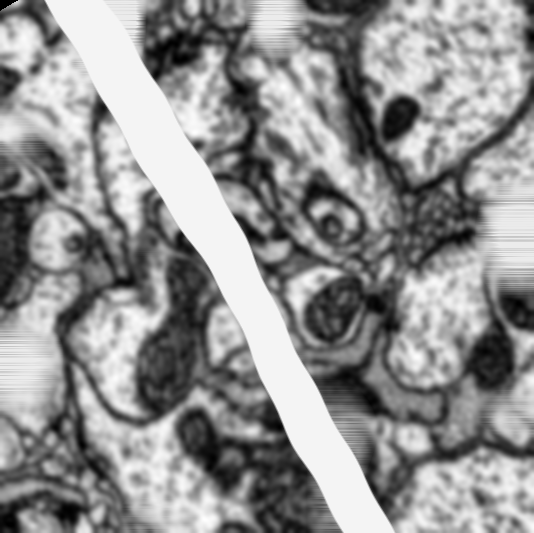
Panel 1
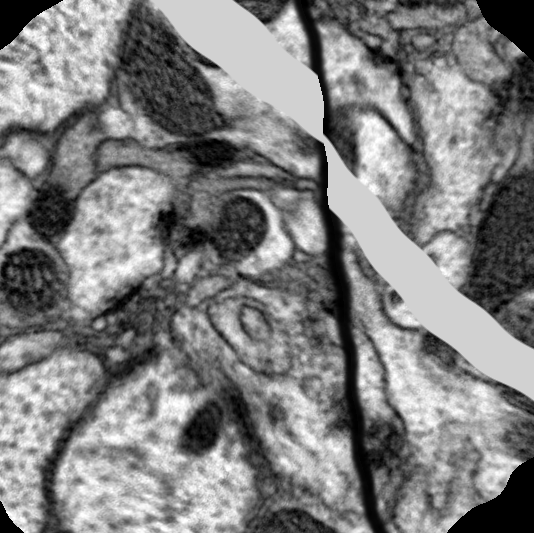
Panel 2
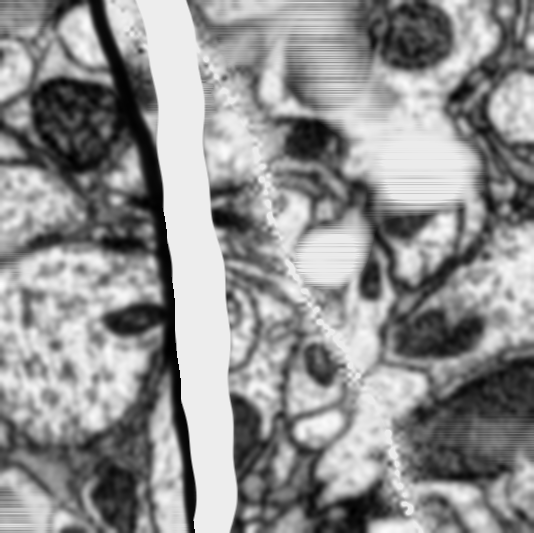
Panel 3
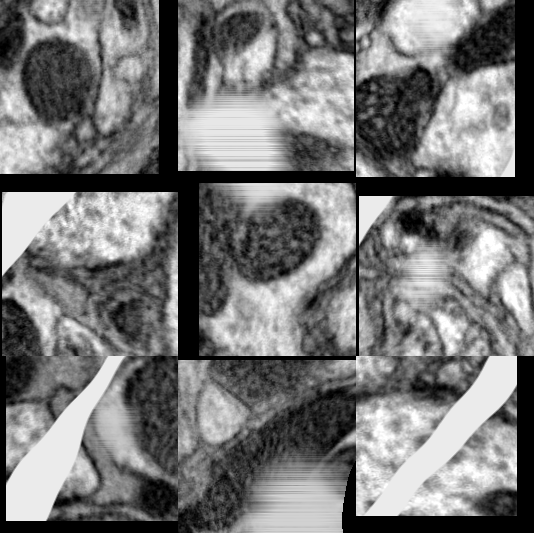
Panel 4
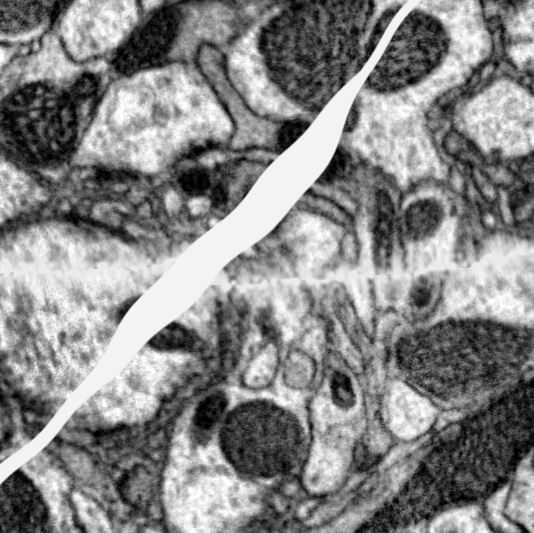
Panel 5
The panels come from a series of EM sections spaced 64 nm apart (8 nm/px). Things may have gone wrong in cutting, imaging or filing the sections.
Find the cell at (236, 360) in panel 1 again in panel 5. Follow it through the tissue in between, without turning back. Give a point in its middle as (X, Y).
(350, 245)

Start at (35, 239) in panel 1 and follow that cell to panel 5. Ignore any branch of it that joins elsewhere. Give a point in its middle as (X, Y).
(409, 417)

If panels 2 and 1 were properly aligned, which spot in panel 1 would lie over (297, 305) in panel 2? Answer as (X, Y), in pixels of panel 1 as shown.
(279, 236)

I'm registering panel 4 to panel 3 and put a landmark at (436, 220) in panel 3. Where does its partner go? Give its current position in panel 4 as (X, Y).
(253, 46)

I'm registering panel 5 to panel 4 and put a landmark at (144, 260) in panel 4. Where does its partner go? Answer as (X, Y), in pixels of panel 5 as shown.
(148, 422)

